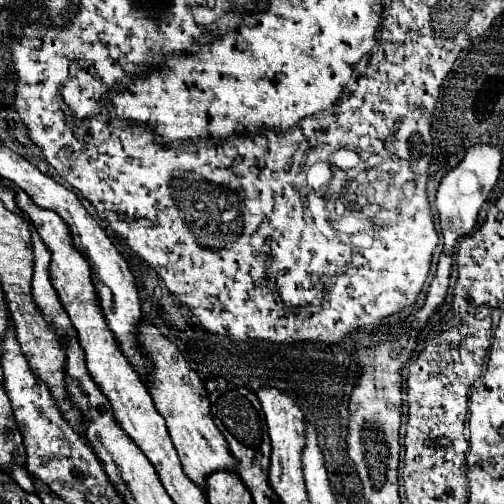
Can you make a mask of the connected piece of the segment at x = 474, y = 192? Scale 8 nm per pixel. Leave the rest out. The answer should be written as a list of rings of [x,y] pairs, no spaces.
[[[473,144],[465,152],[463,160],[443,176],[439,190],[437,190],[437,212],[441,220],[441,234],[445,244],[445,254],[453,254],[453,248],[457,240],[465,234],[469,234],[477,222],[477,214],[487,200],[487,194],[495,186],[497,178],[501,174],[501,150],[493,144]]]

